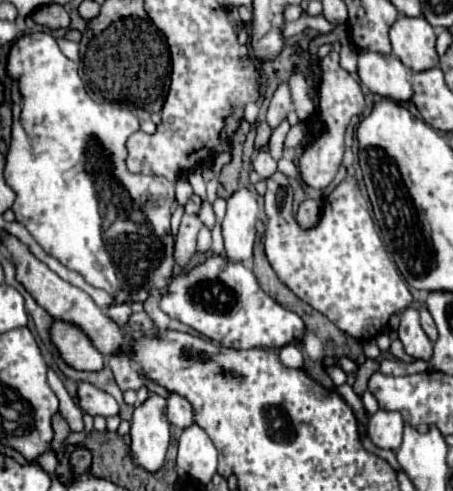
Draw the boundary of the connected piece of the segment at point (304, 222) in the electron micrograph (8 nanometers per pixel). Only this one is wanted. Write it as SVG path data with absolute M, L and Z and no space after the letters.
M304 200L300 204L296 220L304 230L314 228L320 222L320 206L322 206L322 202L316 202L316 200Z

